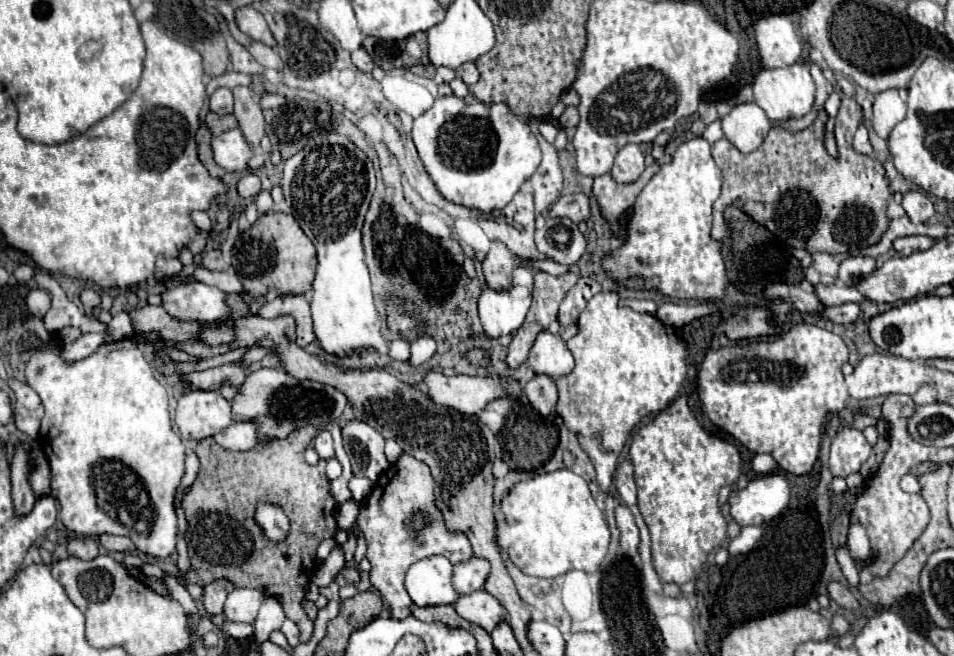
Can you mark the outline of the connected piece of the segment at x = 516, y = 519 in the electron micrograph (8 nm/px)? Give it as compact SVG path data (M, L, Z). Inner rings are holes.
M554 470L554 472L542 472L534 474L532 478L514 484L508 494L500 500L500 514L506 522L502 522L496 528L496 544L500 552L508 554L508 558L528 576L540 576L540 578L556 578L572 568L584 570L584 572L596 572L600 562L606 556L610 532L604 520L602 510L596 506L586 480L582 476L574 474L572 470Z

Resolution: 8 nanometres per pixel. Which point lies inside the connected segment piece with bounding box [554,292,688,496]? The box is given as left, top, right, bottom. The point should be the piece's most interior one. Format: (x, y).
(628, 366)

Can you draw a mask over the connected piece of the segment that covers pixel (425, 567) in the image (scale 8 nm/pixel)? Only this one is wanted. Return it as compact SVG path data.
M444 556L412 564L406 572L406 590L418 606L452 604L458 596L452 584L452 564Z

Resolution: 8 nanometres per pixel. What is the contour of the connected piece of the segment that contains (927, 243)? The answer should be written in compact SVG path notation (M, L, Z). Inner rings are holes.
M906 236L906 238L898 238L894 242L894 250L902 256L910 256L914 252L932 248L934 244L936 244L936 240L930 238L930 236Z

